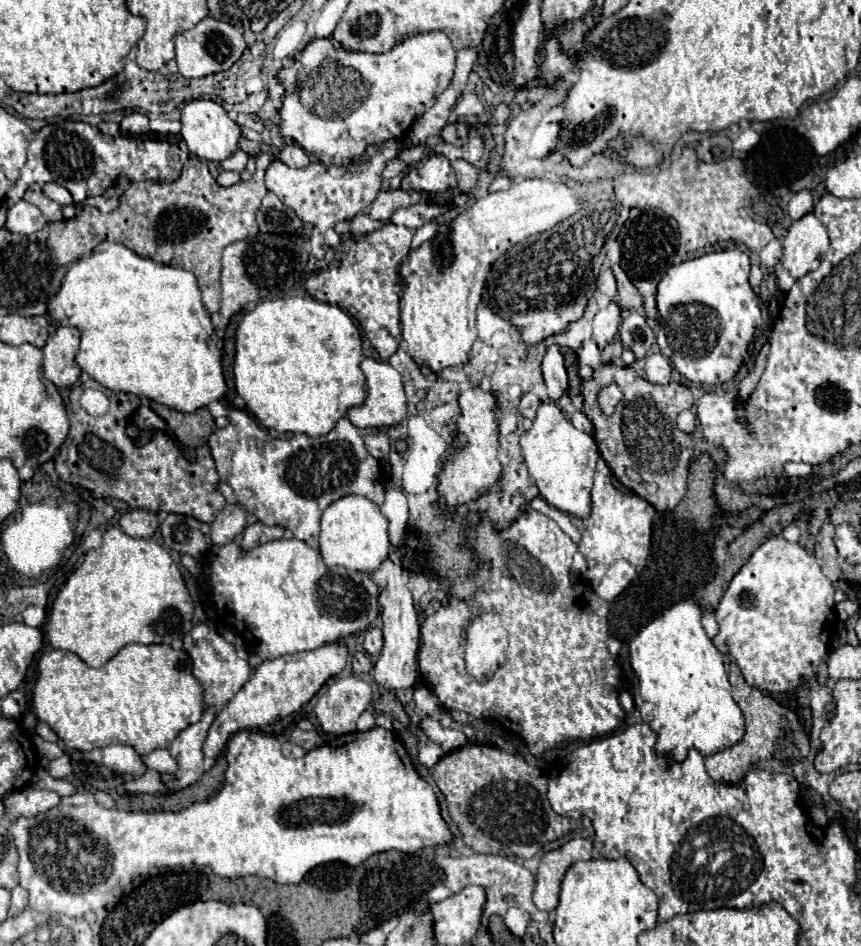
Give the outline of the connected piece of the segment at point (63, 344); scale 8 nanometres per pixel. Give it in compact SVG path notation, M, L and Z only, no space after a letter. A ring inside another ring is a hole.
M60 325L48 339L44 351L44 377L56 387L72 387L80 379L80 367L74 361L80 345L76 327Z

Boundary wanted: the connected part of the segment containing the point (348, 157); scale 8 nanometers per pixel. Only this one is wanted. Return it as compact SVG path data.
M428 31L408 37L382 55L350 53L334 47L330 39L314 39L296 59L300 67L292 97L284 97L280 109L280 135L296 141L304 151L322 163L356 163L368 145L382 145L386 139L400 139L408 133L416 117L428 111L436 97L448 87L456 66L456 49L442 31Z

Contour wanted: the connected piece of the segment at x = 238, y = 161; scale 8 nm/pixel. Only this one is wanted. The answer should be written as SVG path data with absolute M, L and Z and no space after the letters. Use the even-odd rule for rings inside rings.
M238 149L232 157L228 157L226 161L222 161L220 167L222 167L222 169L228 169L228 171L238 171L238 173L242 173L244 167L246 167L246 161L248 161L248 153L242 151L242 149Z

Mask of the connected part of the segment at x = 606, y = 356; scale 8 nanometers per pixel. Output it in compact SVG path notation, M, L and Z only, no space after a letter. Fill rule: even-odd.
M620 339L614 340L611 344L601 351L601 361L603 364L612 363L617 366L623 366L624 363L621 359L624 346Z

